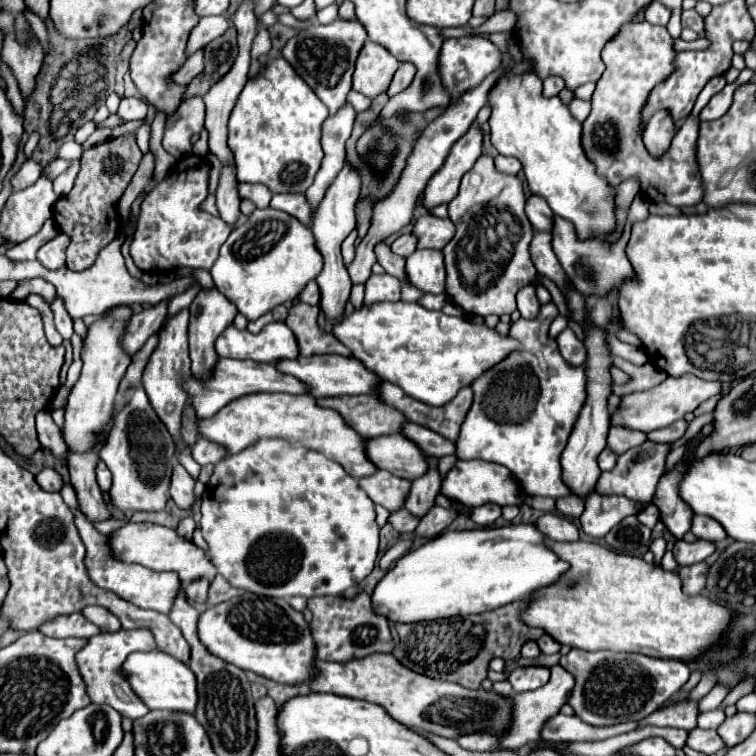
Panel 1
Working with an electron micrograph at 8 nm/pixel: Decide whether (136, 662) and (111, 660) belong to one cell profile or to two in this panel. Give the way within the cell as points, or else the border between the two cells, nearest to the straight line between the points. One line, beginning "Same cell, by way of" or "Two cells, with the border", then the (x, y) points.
Two cells, with the border (150, 710), (133, 693), (133, 689), (130, 688), (129, 682), (124, 678), (120, 670), (121, 665), (131, 653), (137, 651), (147, 652), (157, 648)

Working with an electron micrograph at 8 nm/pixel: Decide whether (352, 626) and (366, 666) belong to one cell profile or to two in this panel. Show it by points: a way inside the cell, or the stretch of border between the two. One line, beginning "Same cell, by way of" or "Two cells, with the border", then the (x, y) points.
Two cells, with the border (316, 658), (330, 662), (345, 662), (353, 660), (354, 658), (366, 657), (371, 653), (392, 654)

